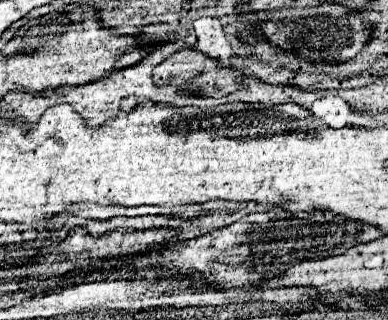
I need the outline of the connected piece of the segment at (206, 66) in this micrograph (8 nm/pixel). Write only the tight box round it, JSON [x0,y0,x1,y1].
[153,48,245,98]

